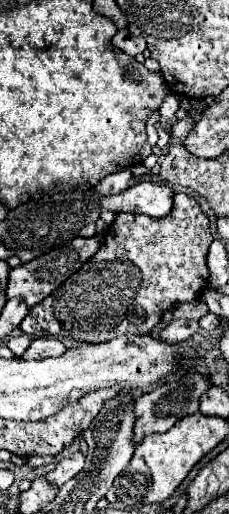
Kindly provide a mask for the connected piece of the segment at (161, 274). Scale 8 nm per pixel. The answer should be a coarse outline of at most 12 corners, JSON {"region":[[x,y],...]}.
{"region":[[117,214],[21,322],[31,338],[149,334],[207,284],[209,220]]}

